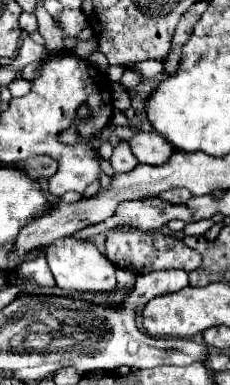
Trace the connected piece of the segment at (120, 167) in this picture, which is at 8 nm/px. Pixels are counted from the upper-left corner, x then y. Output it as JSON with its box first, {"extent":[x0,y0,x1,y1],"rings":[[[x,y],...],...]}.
{"extent":[111,142,139,172],"rings":[[[119,142],[113,150],[113,156],[111,156],[111,166],[115,168],[115,172],[131,172],[131,168],[135,168],[139,162],[137,158],[133,156],[131,148],[127,142]]]}

